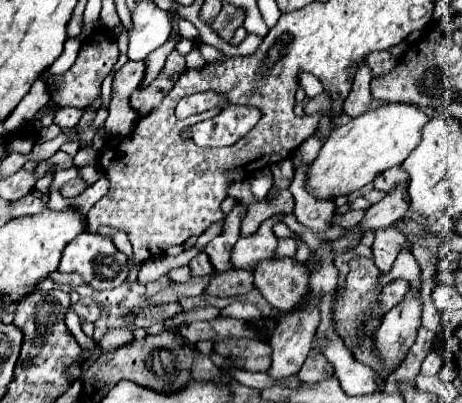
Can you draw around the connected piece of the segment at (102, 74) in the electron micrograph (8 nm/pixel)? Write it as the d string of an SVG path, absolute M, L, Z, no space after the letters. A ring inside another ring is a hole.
M99 33L99 47L97 47L97 41L85 43L85 45L81 47L81 51L79 51L79 57L77 57L75 65L73 65L67 73L63 73L63 75L59 75L59 77L49 77L47 73L43 73L45 83L55 87L53 93L51 93L51 97L53 97L61 107L79 107L79 109L87 107L93 99L97 99L97 95L99 95L99 91L101 91L101 83L103 83L103 79L111 73L113 65L117 63L117 57L119 57L117 43L115 43L107 33L105 33L105 35Z

